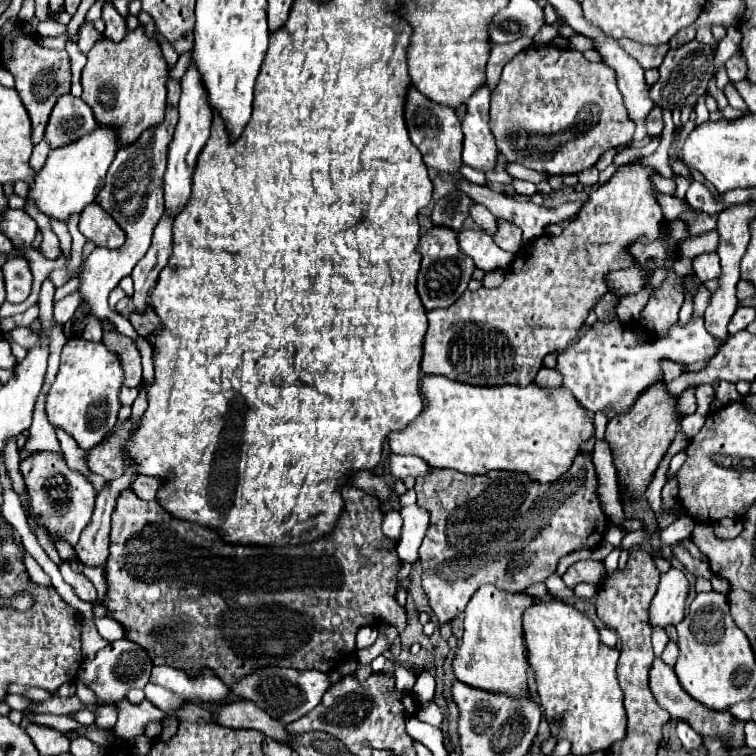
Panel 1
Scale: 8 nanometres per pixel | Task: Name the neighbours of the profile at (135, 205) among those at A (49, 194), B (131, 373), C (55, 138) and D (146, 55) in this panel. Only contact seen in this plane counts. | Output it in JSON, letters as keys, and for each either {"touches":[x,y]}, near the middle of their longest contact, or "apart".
{"A":{"touches":[106,173]},"B":{"touches":[135,344]},"C":"apart","D":{"touches":[146,129]}}

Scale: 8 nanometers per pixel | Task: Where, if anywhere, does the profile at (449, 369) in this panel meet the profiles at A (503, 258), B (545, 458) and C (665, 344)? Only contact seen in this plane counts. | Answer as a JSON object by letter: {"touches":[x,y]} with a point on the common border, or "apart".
{"A":{"touches":[511,264]},"B":{"touches":[476,385]},"C":{"touches":[569,344]}}

